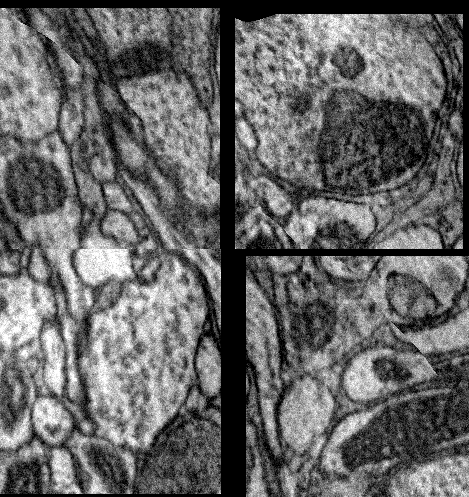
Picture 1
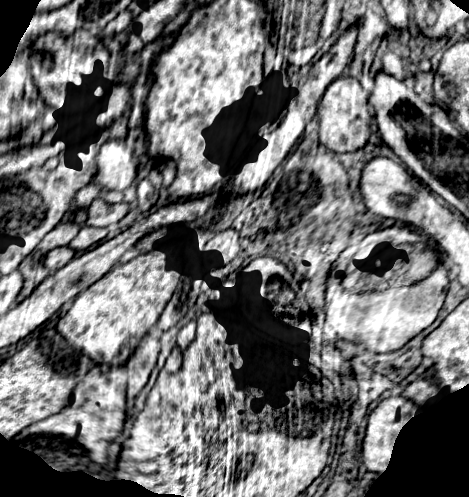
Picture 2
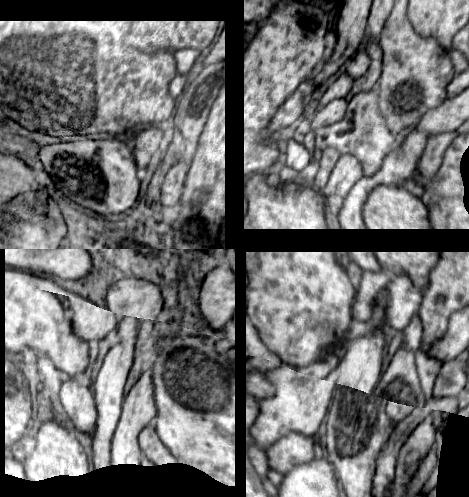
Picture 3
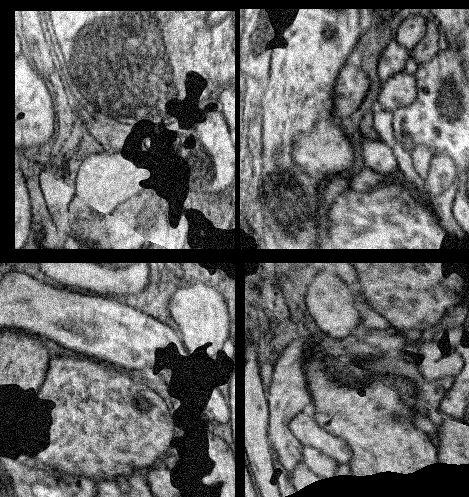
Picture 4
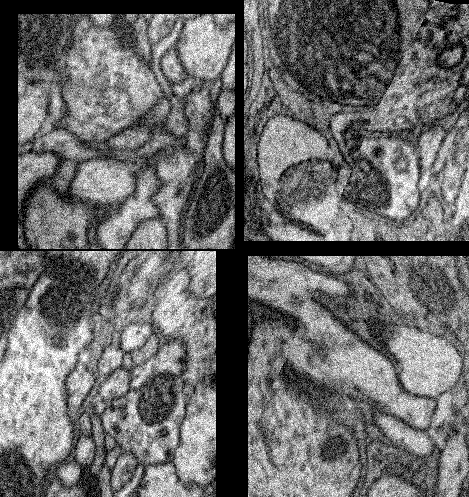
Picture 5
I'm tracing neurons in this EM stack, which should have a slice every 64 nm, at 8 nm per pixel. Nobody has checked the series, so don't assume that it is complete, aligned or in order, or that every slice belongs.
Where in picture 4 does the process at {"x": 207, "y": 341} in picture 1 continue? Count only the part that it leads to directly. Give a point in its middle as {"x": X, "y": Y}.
{"x": 328, "y": 300}

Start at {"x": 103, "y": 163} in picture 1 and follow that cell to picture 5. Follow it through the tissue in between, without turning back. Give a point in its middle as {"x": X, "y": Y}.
{"x": 133, "y": 336}

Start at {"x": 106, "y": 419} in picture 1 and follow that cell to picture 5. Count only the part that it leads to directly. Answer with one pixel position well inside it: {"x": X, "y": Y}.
{"x": 110, "y": 83}

